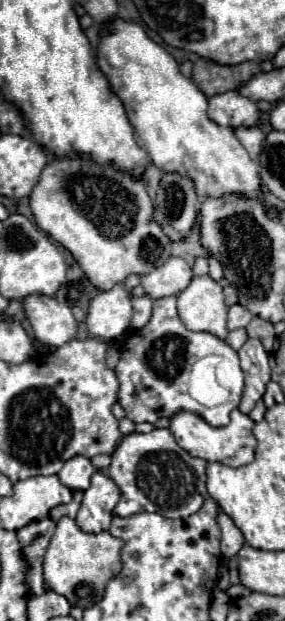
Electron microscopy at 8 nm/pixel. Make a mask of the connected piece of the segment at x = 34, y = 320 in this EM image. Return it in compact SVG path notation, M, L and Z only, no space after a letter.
M29 295L21 299L21 305L35 337L41 343L59 347L77 335L77 321L73 319L67 303L59 303L55 297Z

